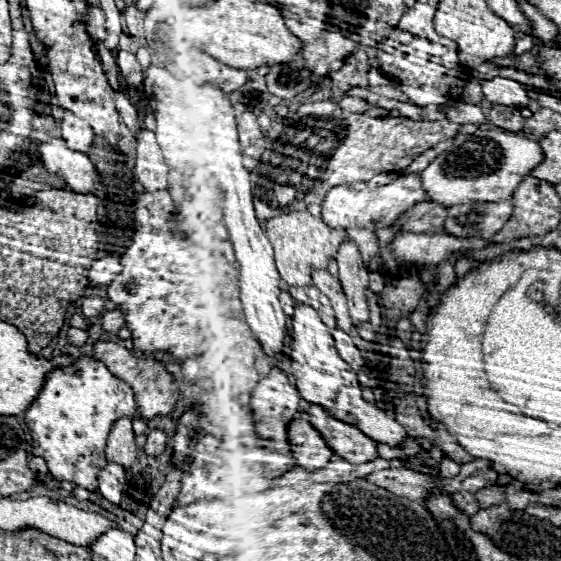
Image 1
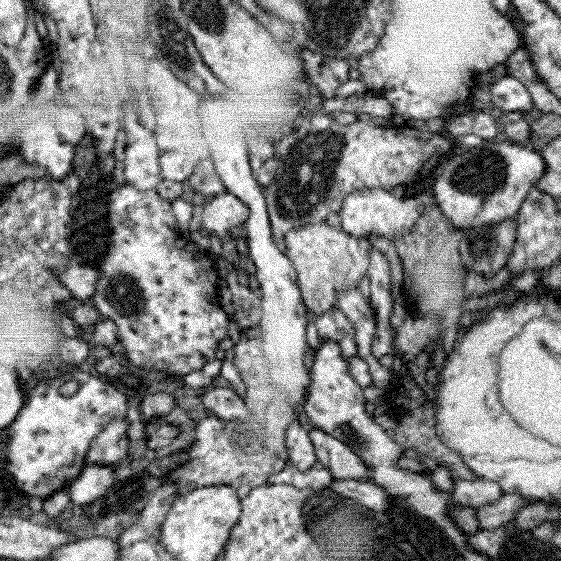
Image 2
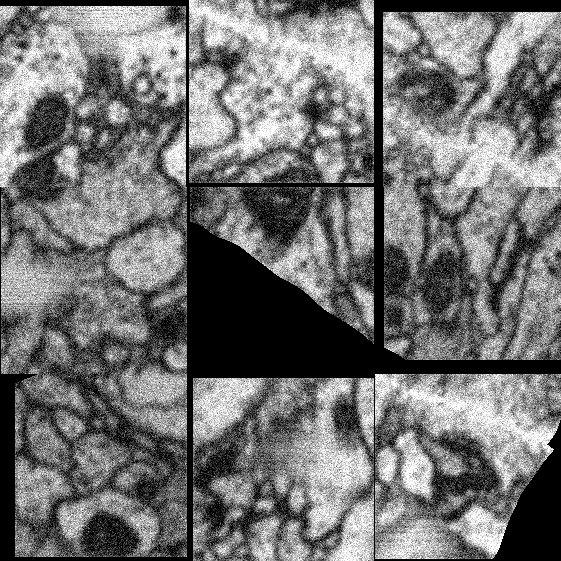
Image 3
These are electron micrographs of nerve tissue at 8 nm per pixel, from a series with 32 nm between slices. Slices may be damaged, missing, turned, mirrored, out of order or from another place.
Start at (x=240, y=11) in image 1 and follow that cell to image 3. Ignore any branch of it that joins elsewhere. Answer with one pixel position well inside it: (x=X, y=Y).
(x=390, y=218)

